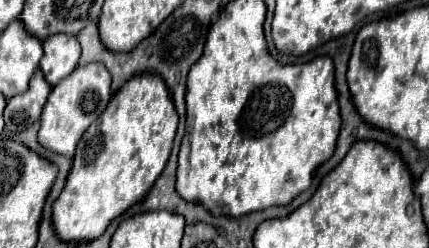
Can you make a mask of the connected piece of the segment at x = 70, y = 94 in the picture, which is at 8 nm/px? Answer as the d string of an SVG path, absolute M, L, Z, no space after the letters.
M88 63L84 67L74 69L68 77L64 77L48 95L48 101L44 105L42 117L40 117L40 131L38 131L38 143L54 153L60 153L64 157L74 157L74 149L86 127L98 119L98 115L106 109L110 95L110 73L102 63Z

